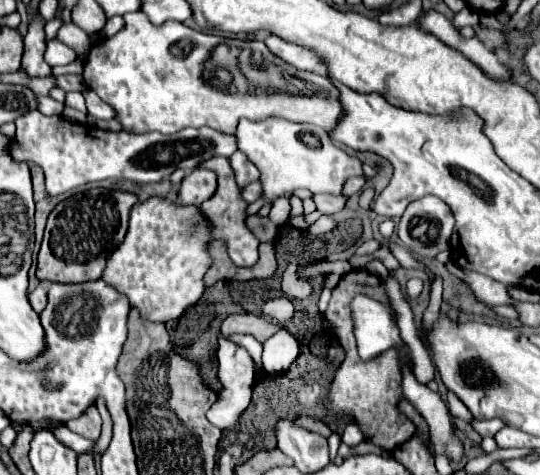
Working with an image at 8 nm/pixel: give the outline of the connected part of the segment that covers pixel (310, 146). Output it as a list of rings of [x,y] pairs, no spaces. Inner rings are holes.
[[[266,117],[260,121],[242,119],[236,131],[238,149],[250,155],[250,161],[260,169],[260,181],[264,185],[264,197],[274,201],[276,197],[290,195],[296,189],[310,189],[312,193],[340,193],[348,177],[365,176],[362,162],[338,149],[328,133],[314,125],[292,123],[282,117]]]

